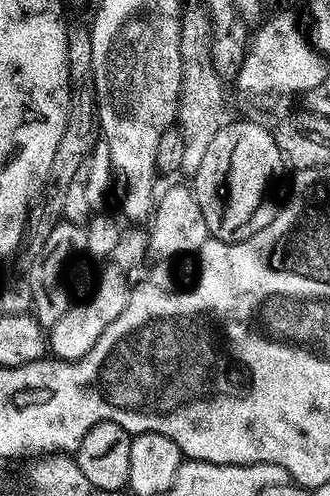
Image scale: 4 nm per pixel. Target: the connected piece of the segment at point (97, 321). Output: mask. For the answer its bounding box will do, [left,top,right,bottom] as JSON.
[47,227,149,362]

